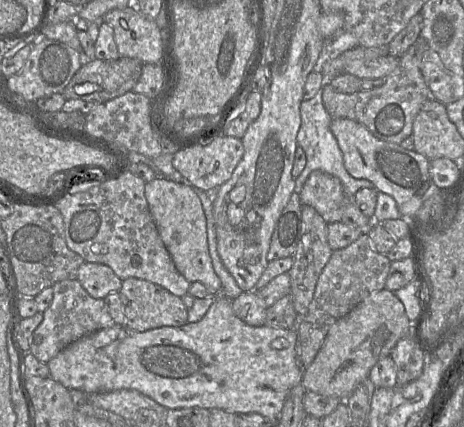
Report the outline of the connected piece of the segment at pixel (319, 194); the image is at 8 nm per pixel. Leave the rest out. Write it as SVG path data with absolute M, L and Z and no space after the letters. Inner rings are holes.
M320 170L310 173L299 193L299 198L302 205L313 207L327 224L341 221L344 212L344 203L348 199L343 192L340 180Z

